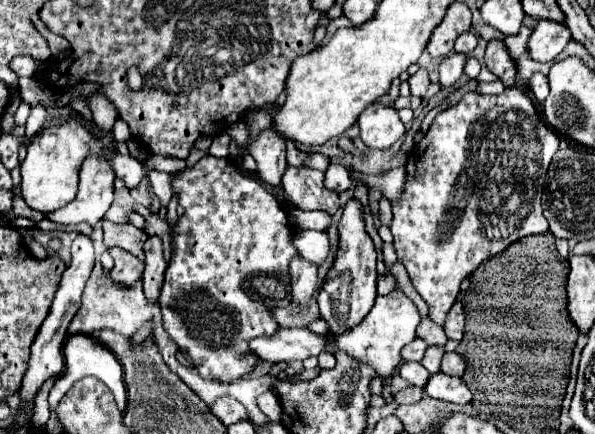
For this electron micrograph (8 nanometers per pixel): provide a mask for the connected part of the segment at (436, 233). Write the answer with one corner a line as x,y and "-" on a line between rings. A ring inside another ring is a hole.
510,88
506,90
504,94
500,96
492,96
492,94
478,94
478,92
466,92
462,96
462,100
438,114
430,126
430,130
426,132
426,136
414,146
412,150
412,156
408,158
408,164
406,164
406,186
404,186
404,192
398,200
396,206
392,206
392,212
394,212
394,220
390,224
390,230
392,230
392,236
394,236
394,248
396,248
396,254
398,254
398,260
406,266
408,270
408,276
416,288
416,292
426,300
428,304
428,310
430,310
430,318
438,324
444,324
444,318
448,314
448,310
452,308
452,304
456,302
456,296
460,292
460,282
464,278
468,278
486,258
502,252
506,246
510,246
512,242
524,238
524,236
530,236
530,234
544,234
548,230
548,220
546,216
542,214
542,206
540,206
540,196
542,196
542,180
546,178
546,172
548,172
548,164
552,160
552,156
556,154
558,150
558,136
546,126
542,124
542,120
538,118
538,112
532,104
532,100
518,88
-
502,188
508,188
508,194
504,194

